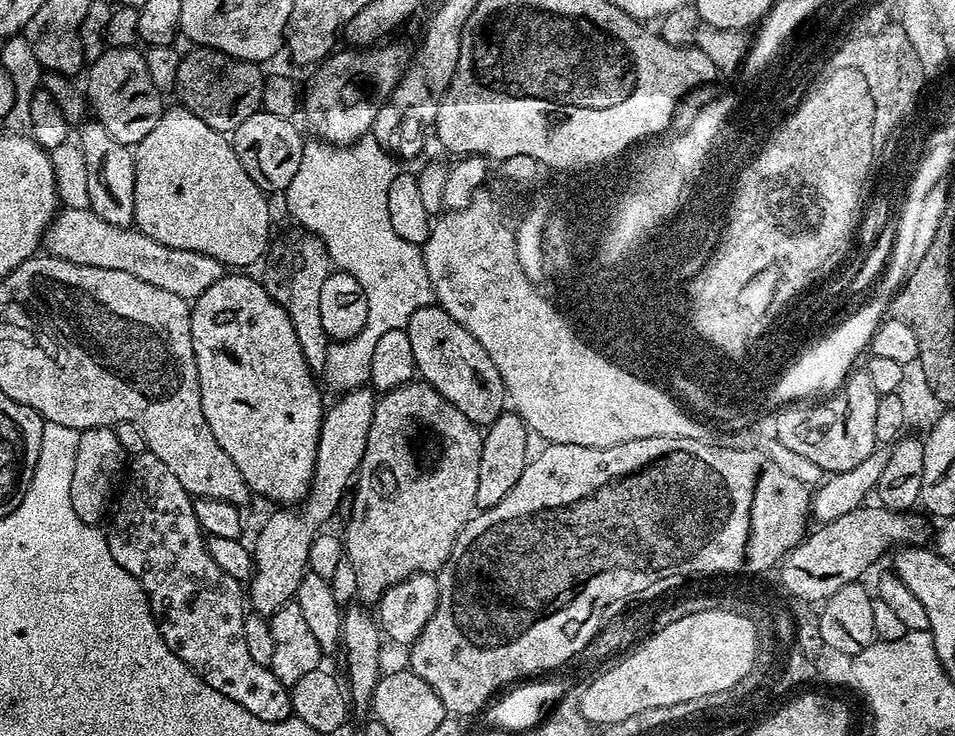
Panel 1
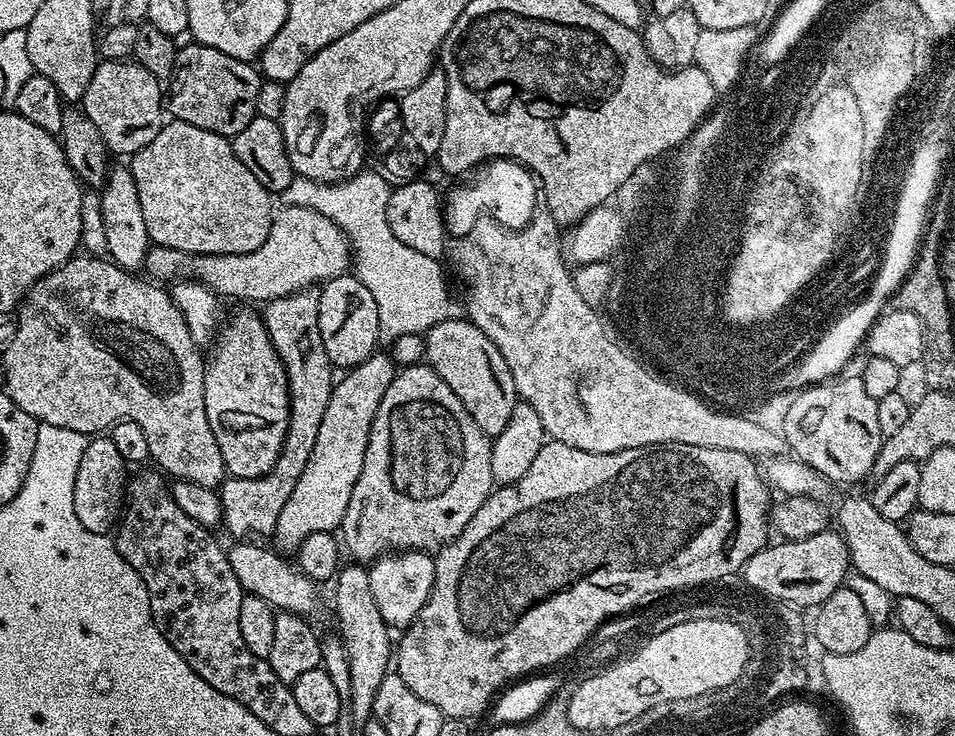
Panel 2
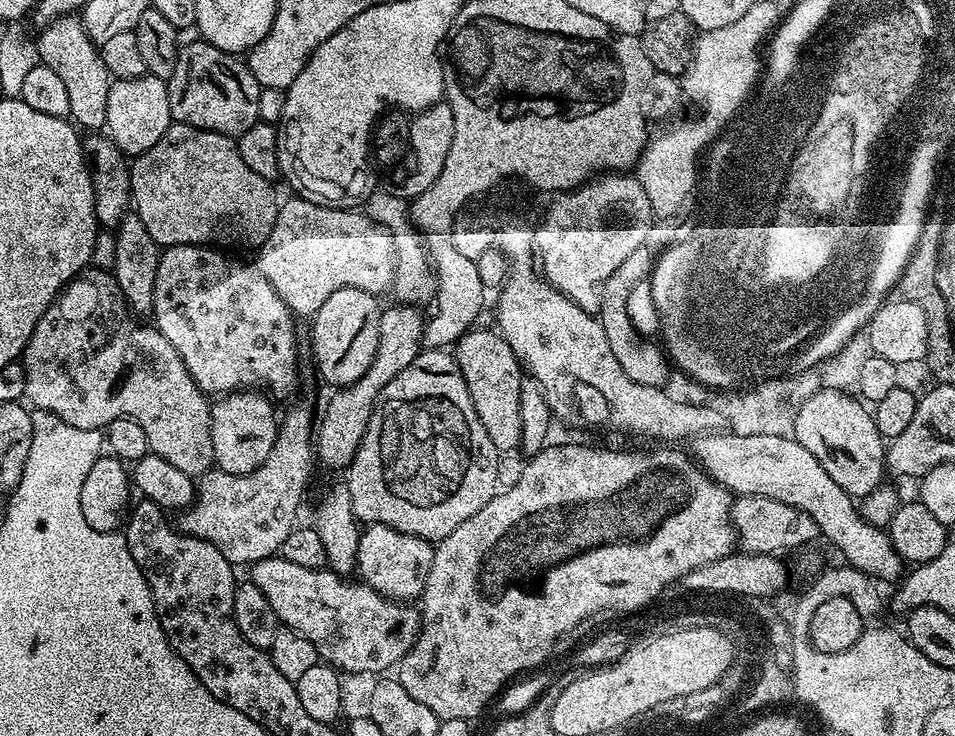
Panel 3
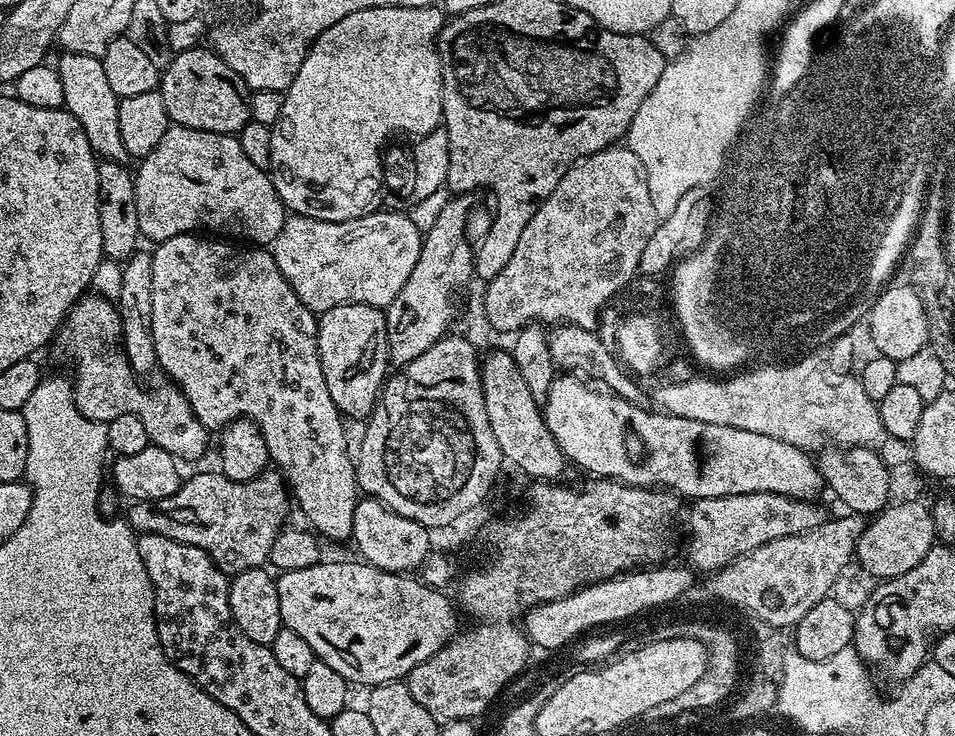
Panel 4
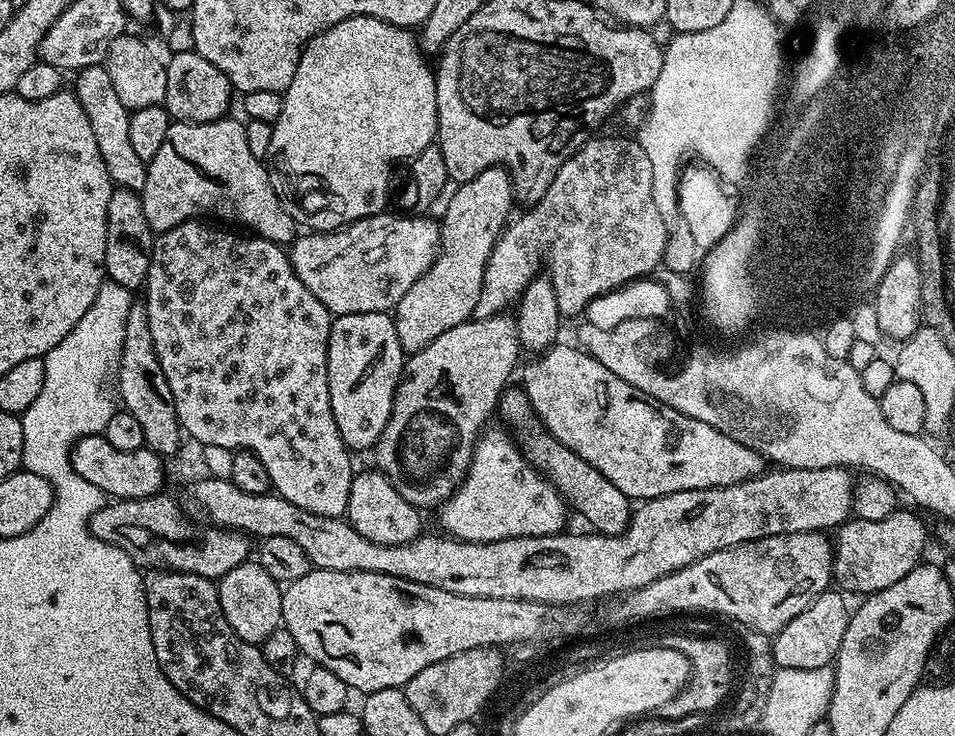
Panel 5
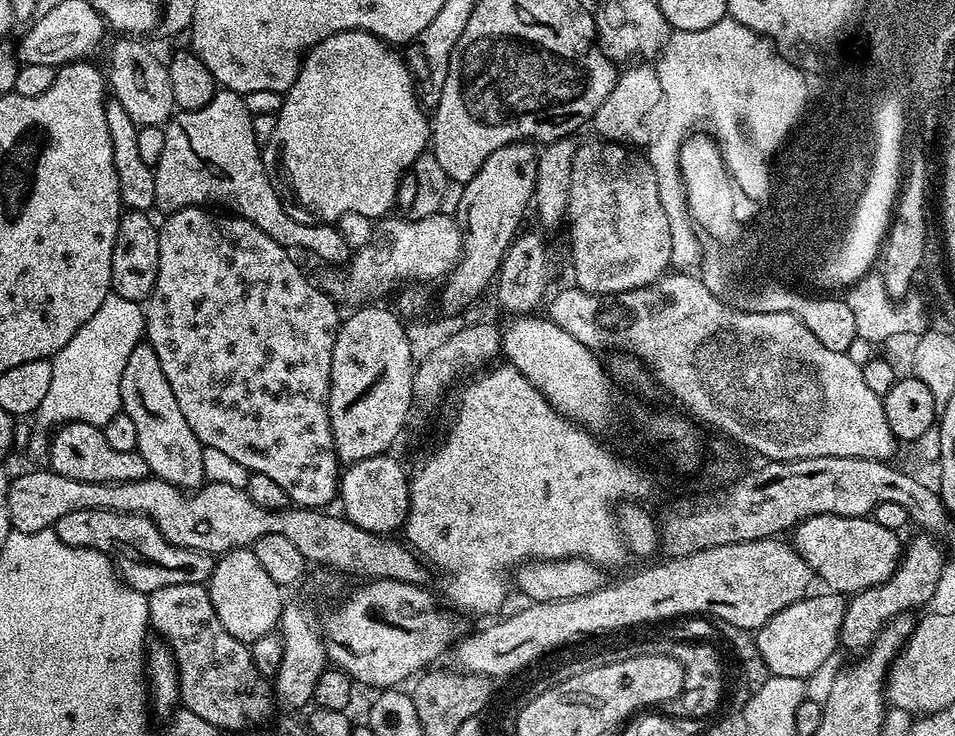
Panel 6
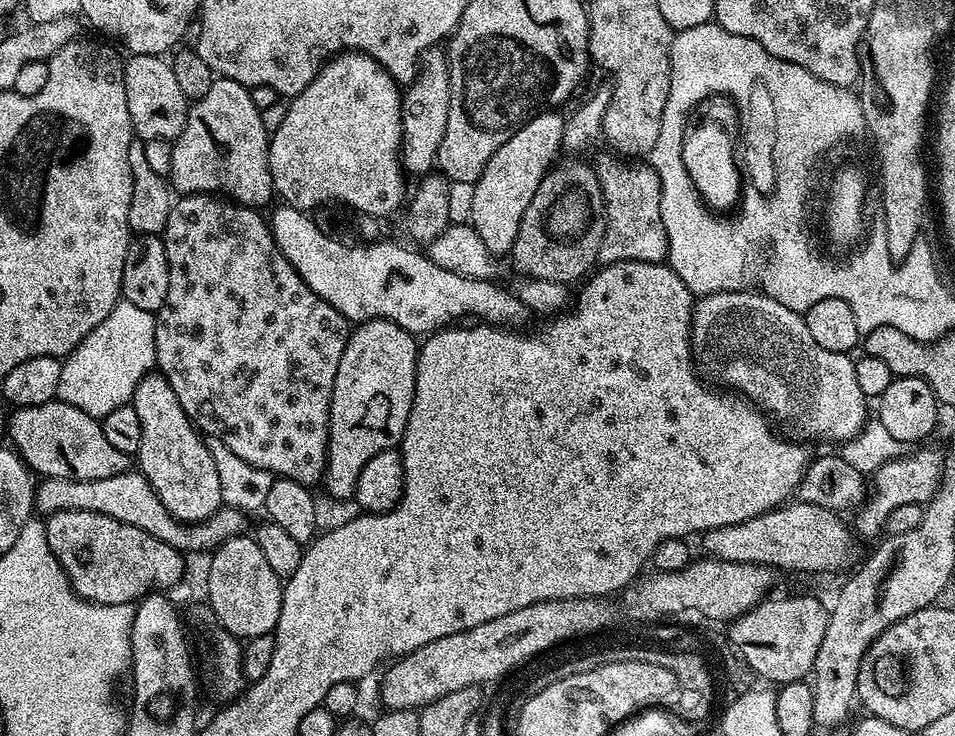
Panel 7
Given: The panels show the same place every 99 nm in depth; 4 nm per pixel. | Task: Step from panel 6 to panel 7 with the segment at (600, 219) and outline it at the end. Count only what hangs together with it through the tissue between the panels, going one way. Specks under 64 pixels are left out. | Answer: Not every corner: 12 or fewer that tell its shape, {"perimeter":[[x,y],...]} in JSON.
{"perimeter":[[594,160],[606,221],[599,263],[667,261],[658,174]]}

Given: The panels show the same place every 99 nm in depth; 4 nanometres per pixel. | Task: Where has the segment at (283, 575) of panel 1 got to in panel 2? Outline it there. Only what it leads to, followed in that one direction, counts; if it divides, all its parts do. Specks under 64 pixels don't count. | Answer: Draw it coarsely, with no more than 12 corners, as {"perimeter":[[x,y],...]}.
{"perimeter":[[377,350],[332,385],[274,533],[335,533],[398,368]]}

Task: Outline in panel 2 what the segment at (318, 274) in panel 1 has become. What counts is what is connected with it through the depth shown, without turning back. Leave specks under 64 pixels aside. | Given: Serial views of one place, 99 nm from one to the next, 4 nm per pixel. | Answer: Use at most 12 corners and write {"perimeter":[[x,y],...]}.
{"perimeter":[[319,291],[263,305],[288,375],[288,437],[218,491],[232,538],[271,537],[326,415],[334,366]]}

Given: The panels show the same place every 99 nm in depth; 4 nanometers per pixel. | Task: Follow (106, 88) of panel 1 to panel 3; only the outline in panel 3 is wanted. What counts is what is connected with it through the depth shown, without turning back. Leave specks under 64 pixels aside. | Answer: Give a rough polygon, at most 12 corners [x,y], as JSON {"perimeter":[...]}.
{"perimeter":[[156,76],[113,79],[109,139],[140,156],[174,121]]}

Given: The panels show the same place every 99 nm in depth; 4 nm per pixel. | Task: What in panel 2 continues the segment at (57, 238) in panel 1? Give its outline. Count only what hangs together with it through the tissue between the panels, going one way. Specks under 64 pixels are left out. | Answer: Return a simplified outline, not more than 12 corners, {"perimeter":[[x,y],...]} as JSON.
{"perimeter":[[289,204],[250,254],[152,246],[156,282],[267,302],[349,271],[337,224]]}

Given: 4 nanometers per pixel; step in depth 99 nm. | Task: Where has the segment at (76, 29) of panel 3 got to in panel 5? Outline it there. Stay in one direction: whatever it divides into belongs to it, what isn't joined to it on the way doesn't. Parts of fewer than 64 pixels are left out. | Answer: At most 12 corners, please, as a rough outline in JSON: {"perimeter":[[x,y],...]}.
{"perimeter":[[103,64],[75,73],[76,101],[116,188],[140,192],[148,165],[130,143]]}

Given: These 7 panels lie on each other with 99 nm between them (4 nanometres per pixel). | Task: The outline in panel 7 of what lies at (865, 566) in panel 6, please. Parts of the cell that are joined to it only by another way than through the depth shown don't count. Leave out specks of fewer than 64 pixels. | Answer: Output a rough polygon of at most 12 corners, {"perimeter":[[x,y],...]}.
{"perimeter":[[797,499],[703,533],[713,560],[840,572],[858,543]]}

